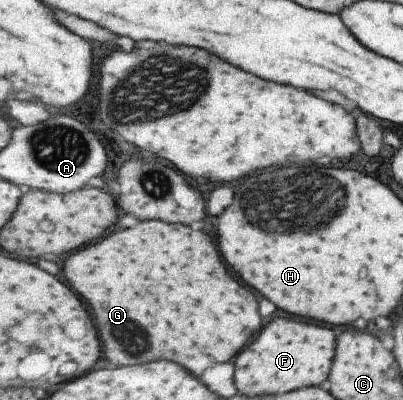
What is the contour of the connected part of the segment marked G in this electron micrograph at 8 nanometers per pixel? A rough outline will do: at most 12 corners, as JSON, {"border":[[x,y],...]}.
{"border":[[143,221],[63,269],[111,363],[201,375],[263,327],[203,231]]}

